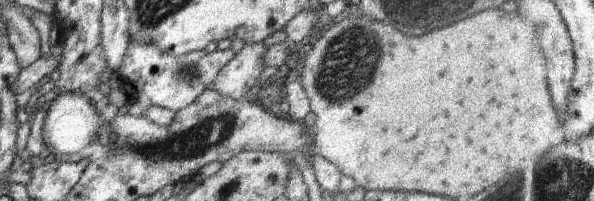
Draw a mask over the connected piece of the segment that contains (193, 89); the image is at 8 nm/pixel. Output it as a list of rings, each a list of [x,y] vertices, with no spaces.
[[[129,37],[126,51],[123,55],[119,73],[122,90],[127,93],[129,103],[126,113],[134,117],[145,116],[150,107],[160,106],[177,112],[190,105],[206,88],[212,88],[222,67],[233,57],[235,52],[215,50],[207,53],[196,50],[186,55],[173,56],[171,53],[159,50],[153,43],[140,43]]]

